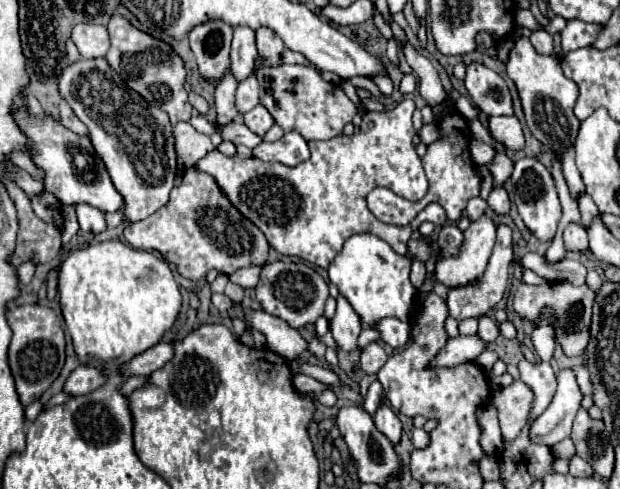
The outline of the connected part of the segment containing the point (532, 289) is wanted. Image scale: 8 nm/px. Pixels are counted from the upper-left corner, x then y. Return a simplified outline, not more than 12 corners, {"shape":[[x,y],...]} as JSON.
{"shape":[[568,282],[520,284],[514,310],[534,322],[556,308],[566,356],[588,344],[594,290]]}

